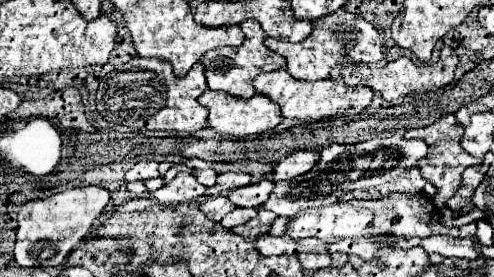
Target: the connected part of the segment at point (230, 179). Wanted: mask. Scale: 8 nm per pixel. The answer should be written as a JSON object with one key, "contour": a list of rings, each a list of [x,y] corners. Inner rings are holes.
{"contour":[[[225,172],[225,174],[217,176],[217,184],[213,188],[207,188],[207,196],[219,196],[219,194],[225,194],[225,192],[229,192],[233,188],[245,186],[245,184],[251,184],[251,176],[249,174]]]}

